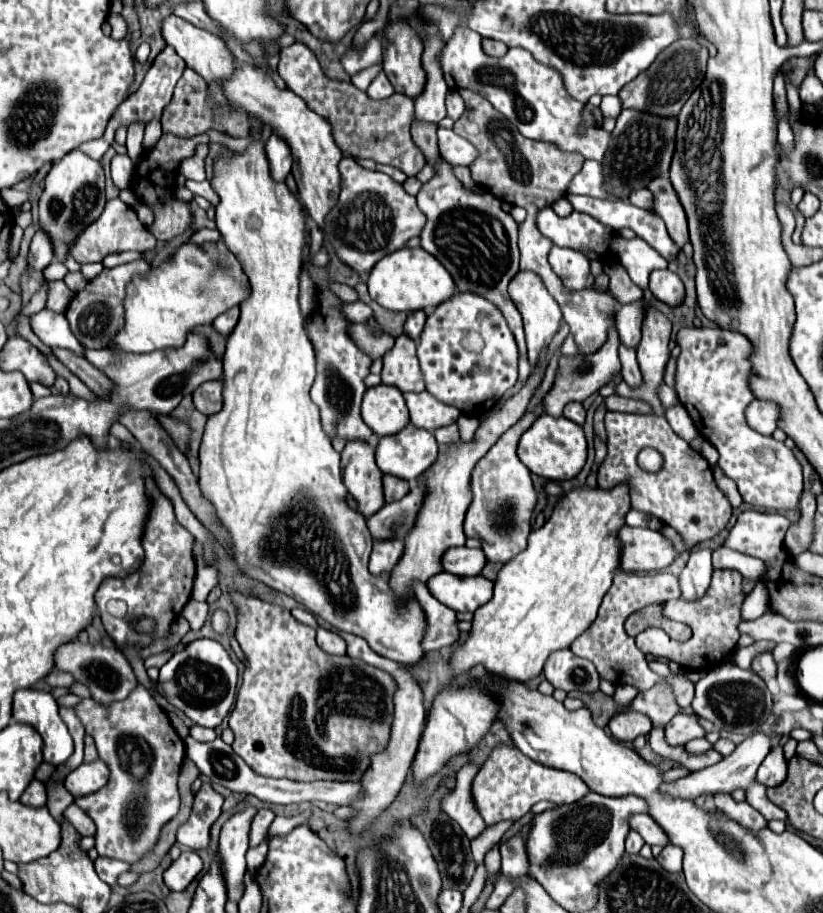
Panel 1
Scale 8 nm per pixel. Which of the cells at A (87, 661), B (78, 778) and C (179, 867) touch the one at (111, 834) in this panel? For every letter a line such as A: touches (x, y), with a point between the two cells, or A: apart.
A: touches (114, 701)
B: touches (104, 785)
C: apart

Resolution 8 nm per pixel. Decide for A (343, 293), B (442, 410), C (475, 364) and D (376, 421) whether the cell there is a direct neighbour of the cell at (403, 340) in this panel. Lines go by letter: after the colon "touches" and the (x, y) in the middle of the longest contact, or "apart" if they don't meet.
A: apart
B: touches (415, 391)
C: touches (422, 374)
D: touches (394, 386)

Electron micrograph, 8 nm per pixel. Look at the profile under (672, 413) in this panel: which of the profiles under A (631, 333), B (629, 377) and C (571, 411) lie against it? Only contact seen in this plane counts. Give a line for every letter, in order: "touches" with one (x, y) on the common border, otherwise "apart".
A: apart
B: apart
C: apart

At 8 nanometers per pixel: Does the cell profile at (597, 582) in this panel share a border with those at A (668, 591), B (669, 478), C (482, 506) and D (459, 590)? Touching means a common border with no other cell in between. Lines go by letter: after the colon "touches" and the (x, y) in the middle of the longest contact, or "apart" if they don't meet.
A: touches (598, 608)
B: touches (617, 484)
C: touches (520, 552)
D: touches (487, 600)

